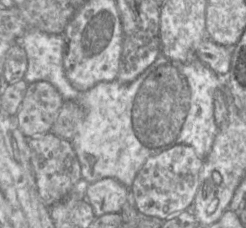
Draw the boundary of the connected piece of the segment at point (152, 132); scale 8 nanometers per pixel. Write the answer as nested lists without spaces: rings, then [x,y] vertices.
[[[30,28],[17,42],[25,50],[28,60],[22,79],[28,84],[37,81],[49,82],[57,89],[64,101],[74,100],[84,109],[84,120],[70,140],[79,160],[81,177],[84,181],[92,183],[110,177],[129,188],[150,156],[178,144],[191,146],[199,158],[203,160],[206,158],[218,132],[213,114],[214,93],[218,88],[223,88],[223,77],[215,74],[199,59],[183,63],[160,53],[156,61],[130,83],[120,83],[117,80],[104,81],[85,91],[78,91],[71,85],[65,74],[63,57],[66,46],[52,47],[53,43],[59,42],[58,38],[49,39],[40,32],[41,30]]]

